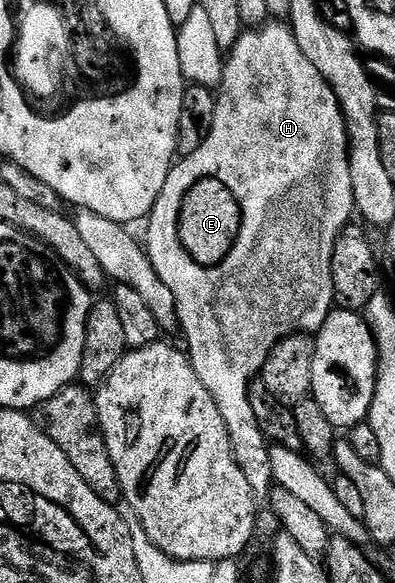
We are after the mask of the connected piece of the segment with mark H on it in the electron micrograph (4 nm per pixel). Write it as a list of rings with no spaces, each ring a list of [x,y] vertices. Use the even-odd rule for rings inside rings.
[[[266,23],[242,32],[241,38],[235,43],[235,47],[228,50],[225,57],[225,70],[216,99],[215,123],[211,123],[211,131],[207,135],[207,139],[203,139],[203,147],[199,147],[199,151],[195,151],[191,155],[181,157],[167,175],[167,183],[163,183],[163,191],[159,191],[159,199],[148,215],[147,226],[149,225],[149,230],[146,231],[145,237],[143,236],[143,244],[155,271],[159,275],[159,279],[163,279],[163,283],[167,283],[167,287],[171,287],[171,295],[175,295],[179,329],[182,334],[185,332],[185,341],[189,344],[189,349],[187,348],[189,362],[193,365],[195,375],[199,375],[203,387],[207,387],[211,399],[215,399],[215,403],[219,407],[219,415],[223,415],[223,423],[227,423],[227,431],[233,444],[235,463],[239,463],[239,471],[243,471],[243,475],[247,475],[247,483],[251,483],[253,496],[258,499],[265,499],[268,498],[270,489],[274,488],[275,485],[271,471],[270,446],[259,427],[259,419],[255,419],[255,411],[251,411],[249,385],[260,378],[261,368],[267,363],[269,353],[284,337],[290,337],[293,333],[316,334],[317,330],[323,327],[327,315],[333,312],[335,308],[333,300],[335,243],[341,238],[341,232],[346,225],[350,224],[352,217],[349,216],[354,216],[355,213],[348,159],[349,138],[345,132],[345,116],[335,99],[335,93],[331,91],[326,80],[319,75],[319,71],[315,71],[315,65],[311,63],[311,59],[307,59],[307,55],[303,55],[303,51],[299,51],[299,43],[295,39],[293,30],[285,23]],[[201,175],[217,175],[221,179],[221,183],[225,185],[225,191],[231,195],[231,199],[237,207],[237,213],[239,213],[237,233],[233,237],[231,247],[225,253],[227,257],[223,259],[221,265],[215,265],[215,267],[197,267],[197,265],[189,263],[189,257],[179,247],[179,243],[183,245],[183,235],[181,235],[183,209],[185,209],[185,203],[187,203],[187,197],[191,195],[191,191],[197,189],[197,183],[191,183],[191,181],[195,181]]]

